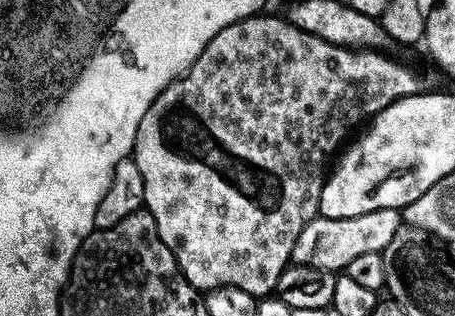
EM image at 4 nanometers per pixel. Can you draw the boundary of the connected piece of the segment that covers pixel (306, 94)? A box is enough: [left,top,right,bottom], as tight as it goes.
[131,16,422,300]

